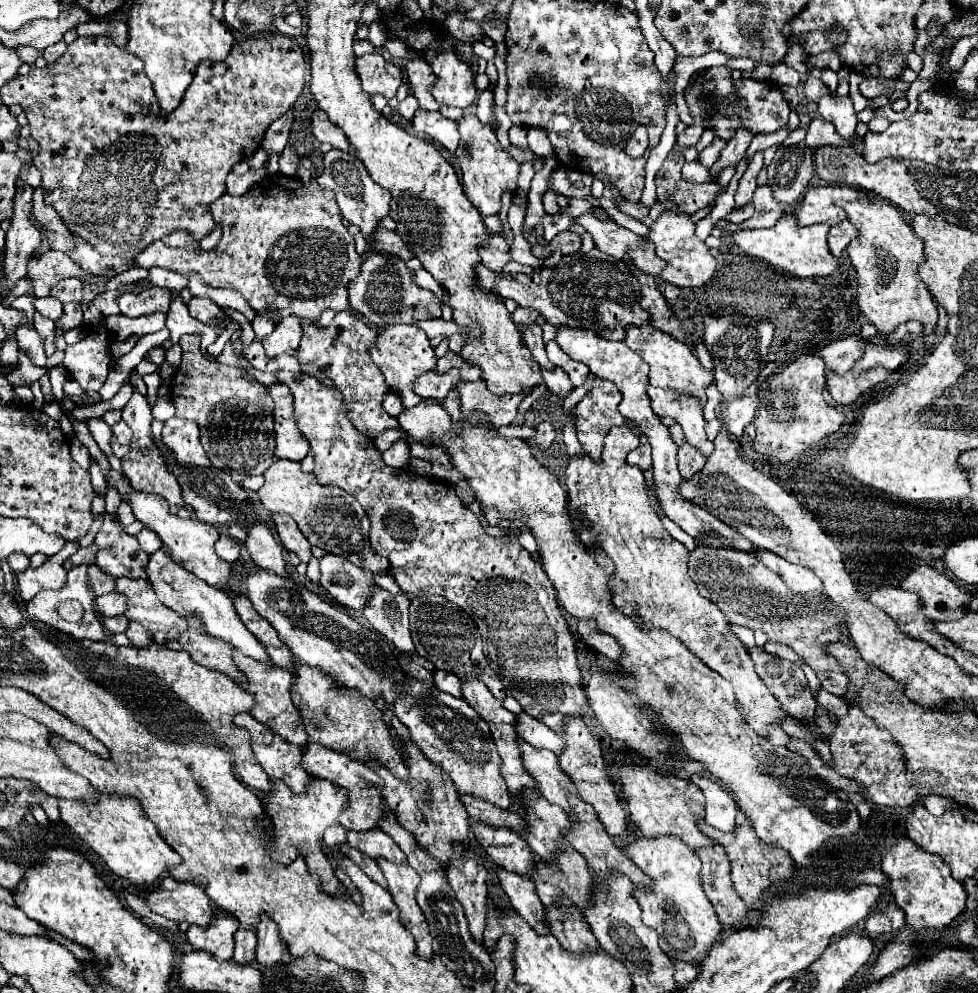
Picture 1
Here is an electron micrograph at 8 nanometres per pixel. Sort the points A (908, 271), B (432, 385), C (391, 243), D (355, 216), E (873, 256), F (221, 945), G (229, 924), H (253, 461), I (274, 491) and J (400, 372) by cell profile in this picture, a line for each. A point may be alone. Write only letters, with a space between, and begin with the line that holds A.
A E
B
C
D
F G
H
I
J

